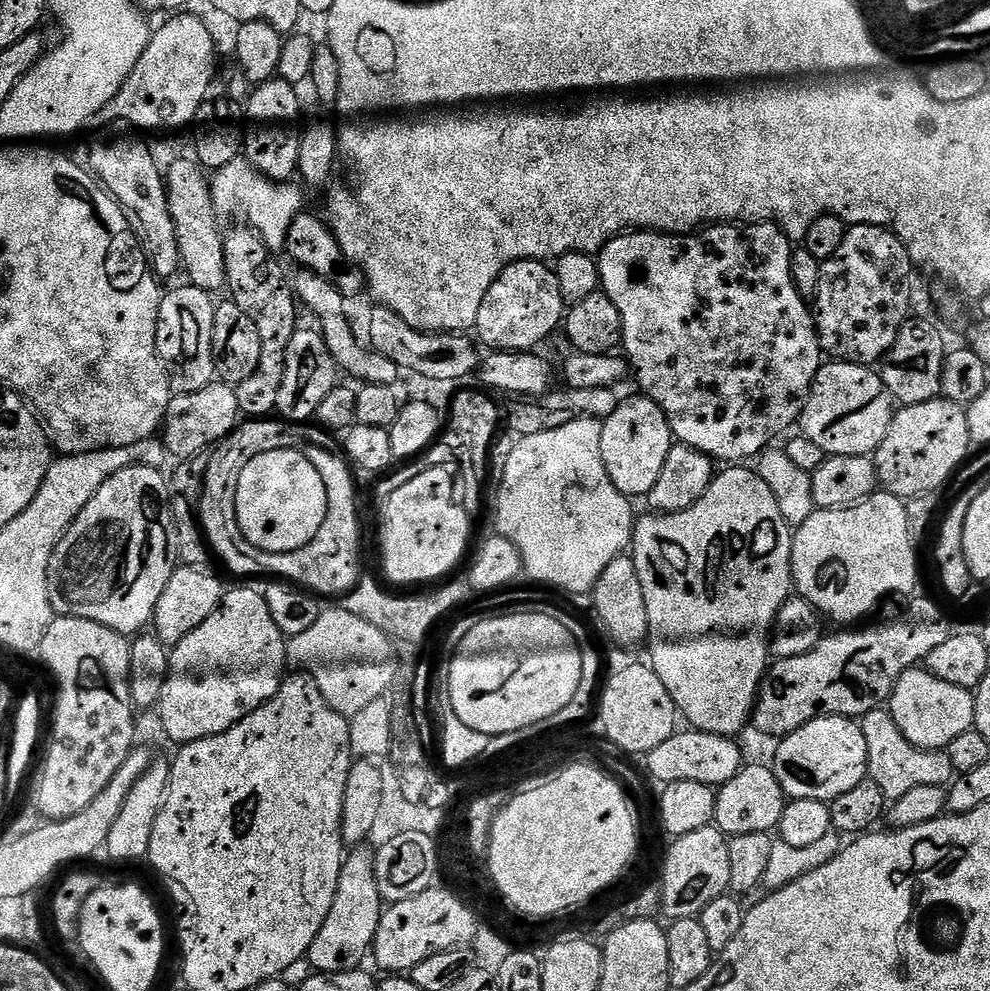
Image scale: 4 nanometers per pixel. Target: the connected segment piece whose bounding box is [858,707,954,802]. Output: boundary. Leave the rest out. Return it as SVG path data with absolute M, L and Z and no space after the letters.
M883 707L870 710L858 720L862 734L866 738L866 758L868 759L867 779L873 780L882 790L885 801L891 802L902 798L918 786L951 785L954 773L950 766L947 751L919 748L910 743L906 734L898 730L891 712Z

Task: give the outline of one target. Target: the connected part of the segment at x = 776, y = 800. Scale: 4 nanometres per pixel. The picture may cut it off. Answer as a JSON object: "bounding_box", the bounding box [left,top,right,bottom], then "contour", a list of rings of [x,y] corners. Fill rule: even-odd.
{"bounding_box":[714,763,786,837],"contour":[[[767,763],[751,764],[741,768],[738,774],[734,774],[734,778],[730,778],[730,782],[719,785],[716,792],[714,824],[727,837],[759,832],[771,833],[780,827],[786,803],[782,786]]]}

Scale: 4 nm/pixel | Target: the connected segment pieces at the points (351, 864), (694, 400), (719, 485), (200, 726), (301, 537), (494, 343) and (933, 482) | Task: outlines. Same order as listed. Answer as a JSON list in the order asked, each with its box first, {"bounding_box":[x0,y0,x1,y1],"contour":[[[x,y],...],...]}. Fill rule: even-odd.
[{"bounding_box":[306,846,382,973],"contour":[[[356,846],[344,857],[344,865],[338,874],[338,890],[334,894],[334,906],[330,906],[330,914],[326,914],[326,922],[322,922],[322,930],[318,930],[318,938],[310,946],[306,957],[307,963],[312,963],[317,973],[354,972],[361,967],[365,959],[369,959],[372,943],[376,940],[376,931],[380,925],[382,901],[378,890],[376,877],[376,853],[368,846]]]},{"bounding_box":[598,222,822,462],"contour":[[[721,222],[705,227],[695,234],[669,234],[651,230],[629,230],[613,236],[598,253],[600,266],[600,286],[604,295],[618,306],[622,318],[622,352],[626,357],[634,380],[640,383],[639,391],[666,414],[672,435],[679,443],[697,448],[702,454],[711,456],[713,461],[748,462],[759,457],[773,443],[775,436],[780,436],[788,427],[800,419],[800,411],[808,401],[814,378],[822,363],[820,335],[816,333],[816,321],[809,301],[802,299],[794,286],[790,274],[790,258],[793,241],[776,224],[767,222],[748,222],[737,226],[732,222]]]},{"bounding_box":[630,466,794,737],"contour":[[[728,466],[724,473],[713,475],[712,484],[690,506],[681,512],[663,514],[647,514],[635,521],[632,530],[630,555],[638,570],[638,582],[642,582],[642,595],[646,597],[646,614],[648,615],[648,639],[646,649],[656,661],[651,661],[651,668],[662,678],[662,686],[670,690],[670,698],[674,698],[676,711],[681,717],[689,720],[691,727],[697,732],[709,732],[719,736],[739,737],[744,727],[749,727],[752,709],[756,707],[756,698],[760,694],[760,686],[766,679],[770,667],[770,637],[778,620],[780,607],[793,595],[792,583],[792,537],[794,528],[782,516],[775,501],[774,494],[756,470],[748,466]]]},{"bounding_box":[158,588,286,746],"contour":[[[236,588],[225,591],[224,601],[219,608],[198,626],[198,630],[190,630],[182,642],[171,649],[168,658],[168,677],[162,686],[162,694],[158,705],[160,724],[164,732],[176,743],[183,746],[222,734],[230,730],[242,718],[246,718],[254,710],[258,710],[274,694],[278,694],[280,685],[286,675],[286,637],[274,626],[274,618],[270,618],[270,606],[266,606],[263,591],[255,592],[252,588]]]},{"bounding_box":[238,448,328,553],"contour":[[[274,448],[253,458],[238,478],[238,526],[263,553],[293,552],[309,544],[322,530],[328,499],[322,477],[303,451]]]},{"bounding_box":[475,260,566,352],"contour":[[[519,260],[510,264],[490,286],[476,315],[475,331],[492,348],[504,352],[535,349],[556,327],[561,327],[566,305],[558,290],[558,278],[547,263],[539,260]]]},{"bounding_box":[874,398,972,502],"contour":[[[943,398],[930,402],[905,404],[890,422],[890,430],[886,430],[886,438],[882,438],[882,446],[874,454],[879,487],[892,496],[899,496],[905,502],[911,500],[913,496],[943,489],[943,484],[951,478],[952,471],[967,458],[968,448],[972,447],[965,405],[955,404]]]}]

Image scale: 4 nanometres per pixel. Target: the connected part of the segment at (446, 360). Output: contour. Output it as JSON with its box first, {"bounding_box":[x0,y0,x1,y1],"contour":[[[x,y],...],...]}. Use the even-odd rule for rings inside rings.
{"bounding_box":[368,307,476,380],"contour":[[[373,307],[368,316],[368,340],[371,351],[382,354],[405,373],[417,372],[428,380],[464,380],[476,368],[476,348],[464,334],[433,334],[411,328],[394,310]]]}

